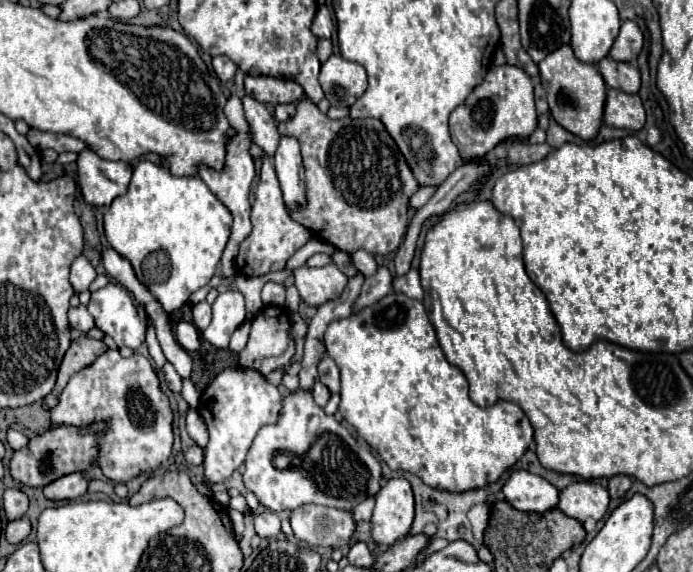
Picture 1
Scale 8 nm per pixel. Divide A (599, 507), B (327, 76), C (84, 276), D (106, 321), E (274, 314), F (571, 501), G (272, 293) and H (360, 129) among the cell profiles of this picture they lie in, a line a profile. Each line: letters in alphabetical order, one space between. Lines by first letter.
A F
B
C
D
E
G
H

